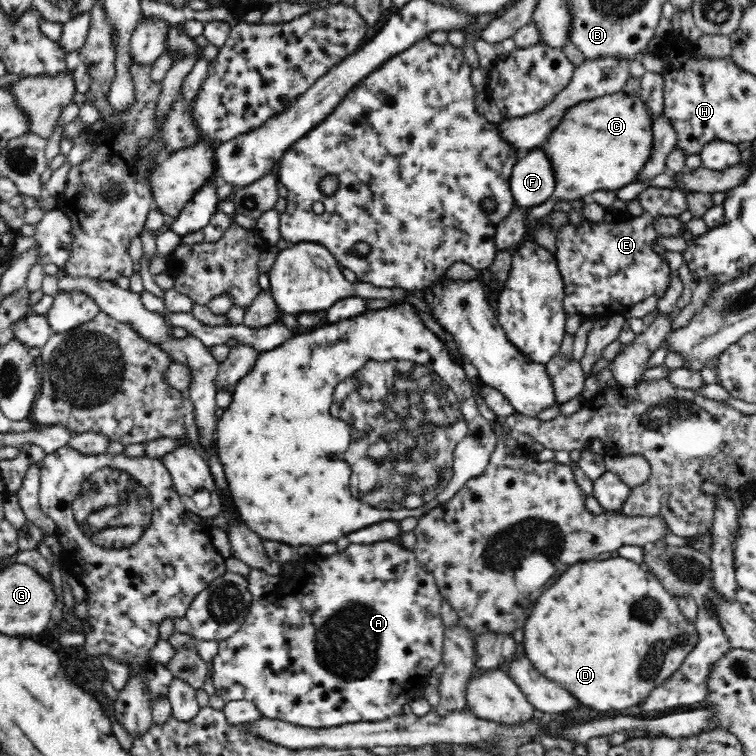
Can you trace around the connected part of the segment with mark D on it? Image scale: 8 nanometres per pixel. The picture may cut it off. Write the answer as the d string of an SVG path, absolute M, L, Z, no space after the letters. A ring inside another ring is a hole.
M621 557L599 562L585 561L568 568L568 572L562 574L550 590L534 601L534 608L523 629L524 655L532 664L546 678L572 692L581 704L602 712L642 706L658 686L672 678L684 658L700 642L695 621L688 621L678 607L677 597L666 590L652 572ZM650 648L652 666L640 666Z

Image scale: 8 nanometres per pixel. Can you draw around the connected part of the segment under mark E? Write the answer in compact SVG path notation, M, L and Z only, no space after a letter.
M647 187L637 195L637 203L642 212L638 216L619 215L618 220L593 222L582 217L578 224L568 221L555 231L555 257L565 283L565 312L585 318L608 318L626 315L632 306L654 298L657 301L664 298L669 290L671 281L670 262L663 250L656 245L657 232L654 224L660 216L679 217L688 210L688 199L684 189L670 189L663 187Z

